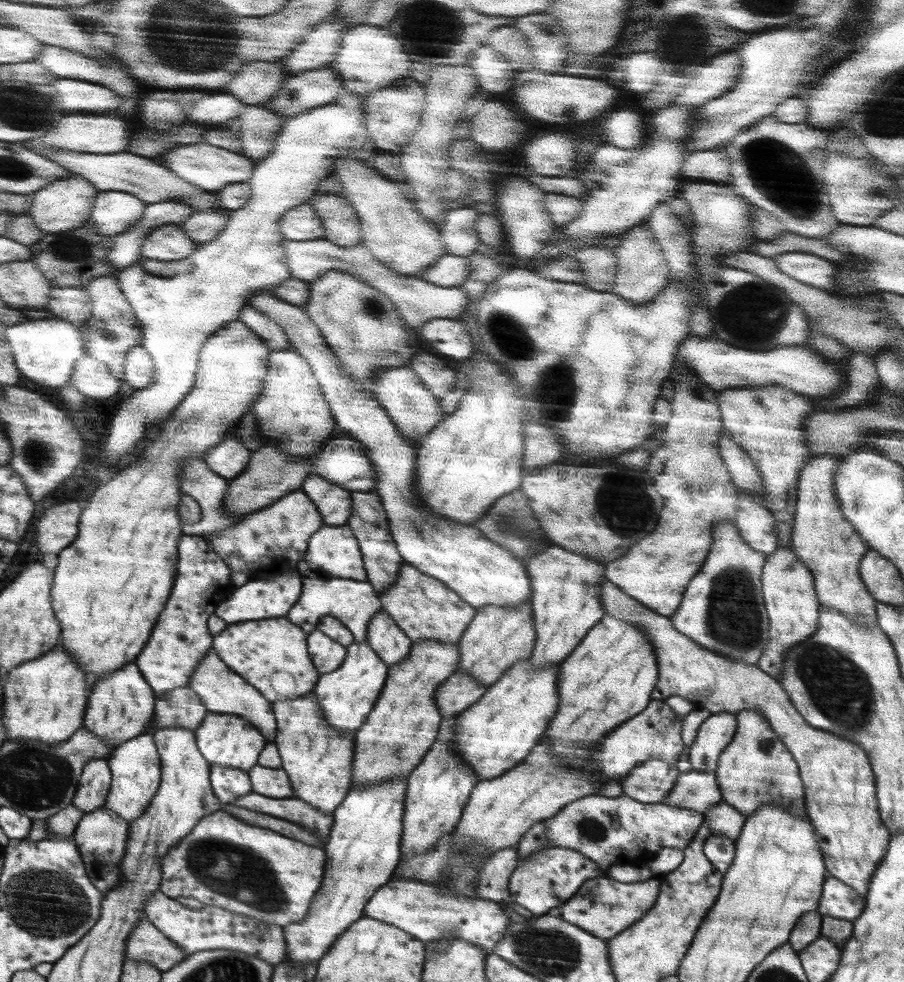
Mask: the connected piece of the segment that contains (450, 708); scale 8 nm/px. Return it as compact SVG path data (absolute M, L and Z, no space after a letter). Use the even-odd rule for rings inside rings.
M459 672L449 677L436 689L436 706L440 708L443 719L448 719L480 701L480 698L487 694L488 689L480 684L475 676Z

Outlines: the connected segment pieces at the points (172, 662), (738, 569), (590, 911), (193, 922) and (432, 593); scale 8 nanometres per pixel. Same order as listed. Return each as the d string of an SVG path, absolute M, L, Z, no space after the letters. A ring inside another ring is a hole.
M188 535L180 540L179 578L170 602L152 634L152 642L140 655L140 669L160 698L175 689L189 687L204 658L215 648L215 637L209 621L222 603L235 591L232 576L234 569L224 561L218 551L212 549L207 537Z
M716 522L714 529L714 545L704 561L703 568L692 577L688 594L684 594L682 605L670 617L672 627L679 634L692 640L697 646L718 655L731 657L732 662L744 662L757 666L767 650L770 638L770 616L767 615L766 603L763 599L763 568L767 555L752 550L746 540L740 538L735 522Z
M610 876L588 879L576 895L564 904L550 909L547 914L564 919L566 922L582 927L596 937L608 940L630 928L653 908L656 904L656 897L659 896L659 884L660 882L654 877L636 883L618 882Z
M158 891L148 897L146 912L156 926L168 935L168 938L178 942L180 948L188 955L196 954L203 950L236 949L246 954L256 955L274 965L284 961L287 956L286 938L283 928L276 924L260 922L256 918L244 916L222 906L210 906L202 910L194 910L182 905L176 900Z
M403 563L400 567L398 579L382 593L378 593L382 600L382 610L385 611L395 623L404 630L412 640L412 643L423 642L424 640L438 640L444 644L457 644L466 632L467 627L475 619L476 607L467 603L456 591L434 578L432 575L426 576L423 571L408 563ZM422 584L430 584L428 596L422 589Z

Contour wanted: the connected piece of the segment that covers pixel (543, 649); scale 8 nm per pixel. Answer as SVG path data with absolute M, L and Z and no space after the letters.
M554 544L526 562L537 630L537 642L529 658L534 665L563 662L579 647L590 630L602 621L606 611L600 600L600 582L606 579L605 564Z

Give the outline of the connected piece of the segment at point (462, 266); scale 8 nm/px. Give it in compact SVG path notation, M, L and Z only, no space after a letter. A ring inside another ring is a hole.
M446 253L436 260L427 270L422 270L419 278L432 282L436 286L458 287L464 284L470 273L469 261L466 256L454 256Z

